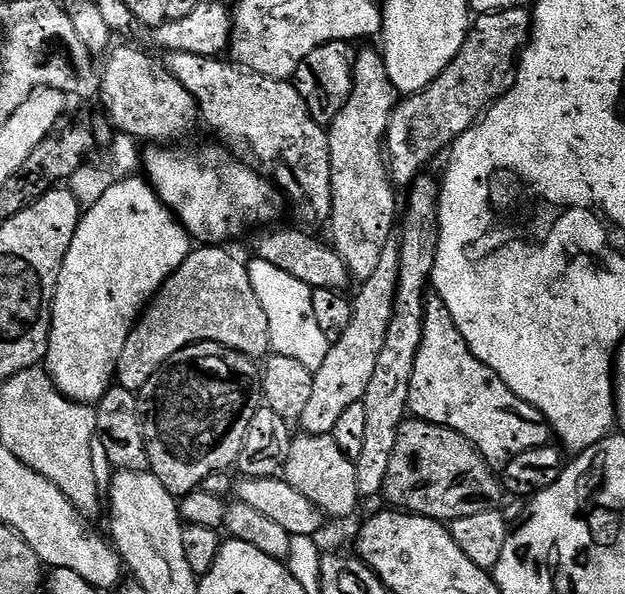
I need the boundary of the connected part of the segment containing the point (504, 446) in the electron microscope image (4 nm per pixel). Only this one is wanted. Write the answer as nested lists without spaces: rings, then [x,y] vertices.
[[[429,296],[424,300],[424,319],[422,320],[422,344],[418,348],[418,356],[414,360],[414,376],[410,376],[410,400],[408,409],[411,417],[420,418],[430,424],[438,424],[466,436],[470,444],[494,468],[503,468],[514,456],[522,456],[522,452],[530,452],[530,448],[547,446],[553,441],[552,427],[545,422],[542,412],[530,404],[523,402],[482,360],[470,352],[462,332],[458,332],[458,324],[454,324],[454,316],[450,316],[450,308],[442,304],[442,300]]]

